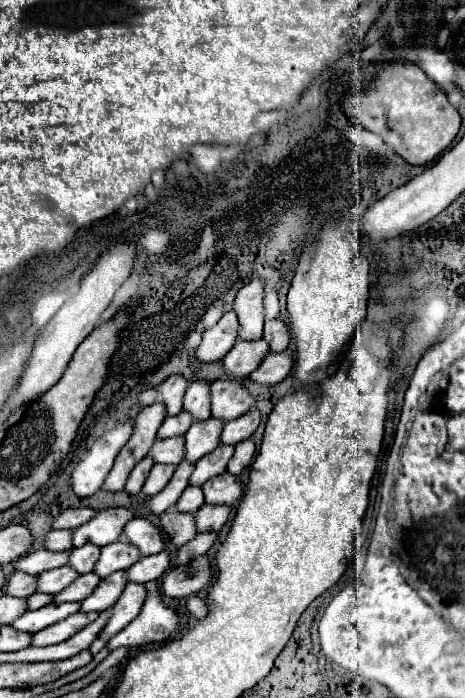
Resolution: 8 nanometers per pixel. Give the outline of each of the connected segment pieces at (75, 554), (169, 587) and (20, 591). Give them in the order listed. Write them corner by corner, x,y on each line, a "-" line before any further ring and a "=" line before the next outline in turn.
93,545
73,549
71,557
69,557
69,565
81,575
91,573
95,563
97,563
97,559
99,559
99,553
101,553
101,547
93,547
=
209,555
193,559
189,565
173,567
165,573
161,589
167,597
189,597
209,587
215,577
215,567
=
15,571
5,587
5,593
13,597
29,597
35,591
37,591
37,575
29,575
25,571

